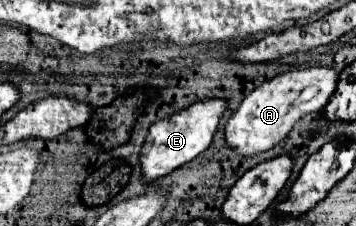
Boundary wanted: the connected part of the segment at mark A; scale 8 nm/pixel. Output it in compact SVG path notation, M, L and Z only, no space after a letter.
M309 66L279 74L245 96L245 100L225 126L225 140L243 156L255 156L257 152L265 152L273 148L279 140L283 140L301 116L325 108L335 88L337 72L329 66Z

